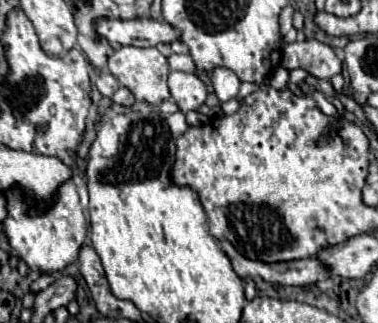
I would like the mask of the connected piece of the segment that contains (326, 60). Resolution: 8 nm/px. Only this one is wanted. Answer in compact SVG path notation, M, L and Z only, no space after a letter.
M305 39L301 43L295 41L285 45L281 55L281 65L285 69L301 67L319 79L331 79L333 75L341 73L341 61L335 55L335 51L329 45L319 43L315 39Z

